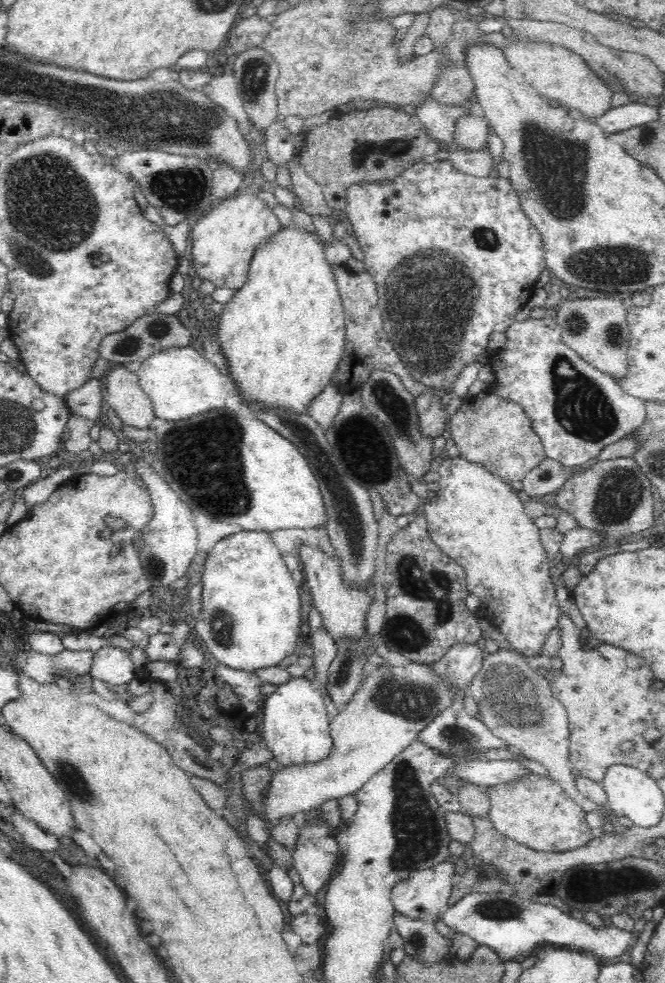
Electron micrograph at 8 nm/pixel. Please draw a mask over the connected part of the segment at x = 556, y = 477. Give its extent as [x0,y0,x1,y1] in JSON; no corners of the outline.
[521,458,567,499]

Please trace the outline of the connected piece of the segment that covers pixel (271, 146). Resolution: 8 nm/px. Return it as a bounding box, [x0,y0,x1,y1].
[266,123,296,192]

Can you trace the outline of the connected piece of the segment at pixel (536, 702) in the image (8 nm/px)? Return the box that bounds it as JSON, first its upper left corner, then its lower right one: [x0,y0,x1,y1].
[467,648,597,813]

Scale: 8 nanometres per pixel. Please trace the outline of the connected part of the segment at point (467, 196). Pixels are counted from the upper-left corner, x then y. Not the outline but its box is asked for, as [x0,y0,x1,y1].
[344,160,547,392]

